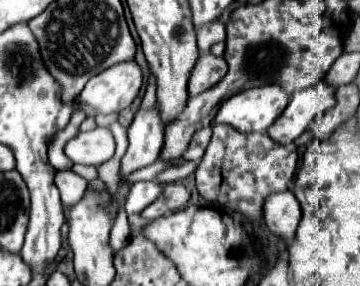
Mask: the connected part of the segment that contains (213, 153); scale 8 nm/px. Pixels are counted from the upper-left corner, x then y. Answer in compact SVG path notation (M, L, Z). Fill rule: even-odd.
M216 123L212 125L210 145L196 169L196 189L206 201L234 209L258 225L262 221L262 203L268 195L288 189L296 161L298 155L292 147L274 143L266 133L240 133L226 127L226 123Z

